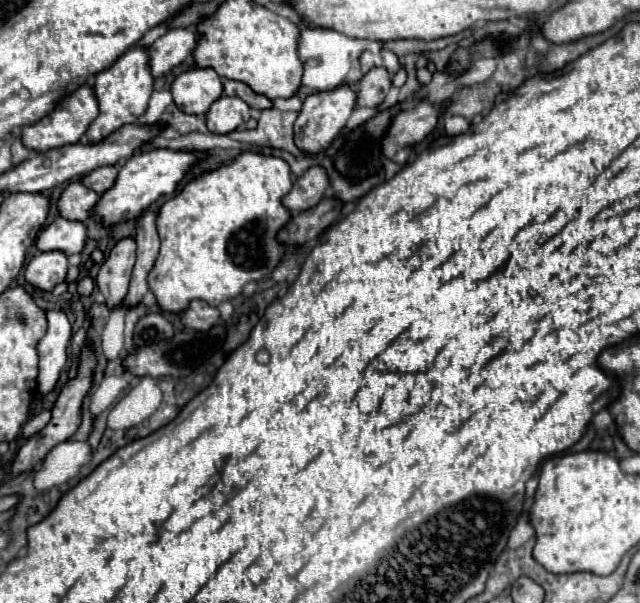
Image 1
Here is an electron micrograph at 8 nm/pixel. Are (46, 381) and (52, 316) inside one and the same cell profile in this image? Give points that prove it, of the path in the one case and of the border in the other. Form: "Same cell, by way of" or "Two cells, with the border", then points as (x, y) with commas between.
Same cell, by way of (63, 334)

